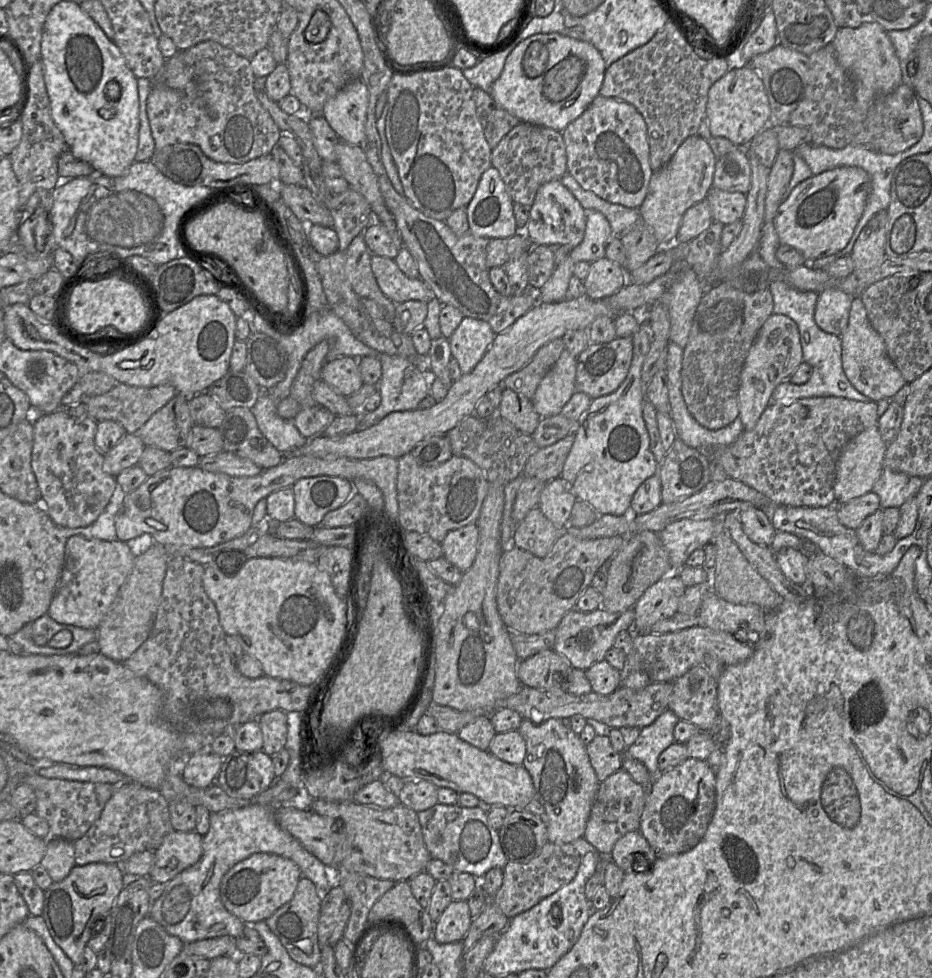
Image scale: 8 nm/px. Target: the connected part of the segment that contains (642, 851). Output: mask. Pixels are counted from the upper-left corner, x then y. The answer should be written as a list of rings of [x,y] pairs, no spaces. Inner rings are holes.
[[[630,831],[622,836],[615,843],[610,856],[606,858],[612,860],[624,872],[634,872],[638,867],[633,863],[635,856],[641,856],[641,862],[646,864],[653,863],[654,857],[658,857],[640,831]]]

